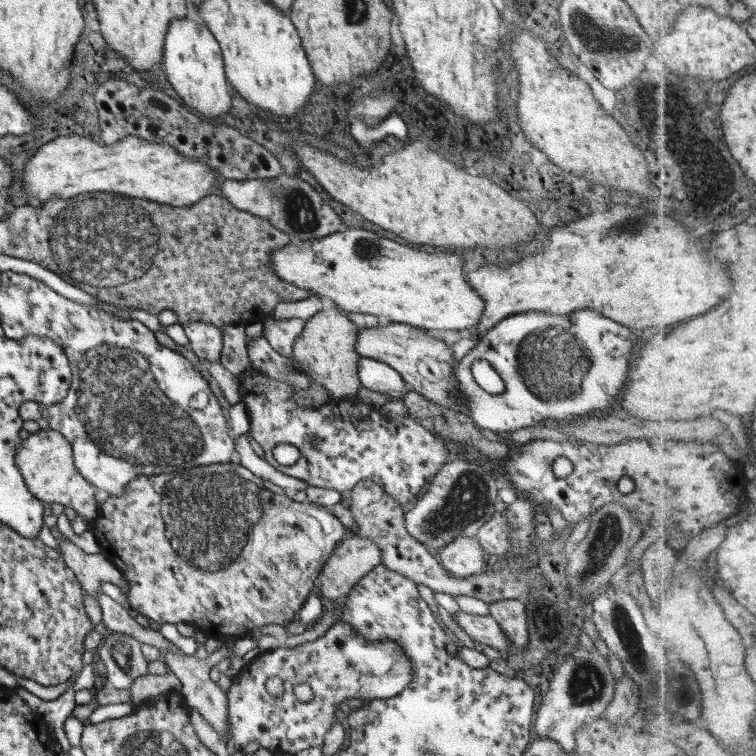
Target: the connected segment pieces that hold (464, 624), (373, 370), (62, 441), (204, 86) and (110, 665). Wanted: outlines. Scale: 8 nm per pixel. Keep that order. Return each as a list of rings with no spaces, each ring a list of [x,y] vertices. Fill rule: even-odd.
[[[460,612],[453,617],[472,640],[478,640],[483,646],[492,646],[503,653],[510,649],[511,642],[492,616]]]
[[[364,356],[357,362],[357,373],[362,387],[385,394],[391,400],[403,400],[405,397],[407,384],[389,364]]]
[[[42,429],[30,433],[17,448],[15,460],[24,477],[27,489],[38,500],[73,508],[87,522],[96,519],[99,514],[99,507],[96,505],[94,495],[98,490],[77,471],[73,461],[72,445],[60,432]]]
[[[191,13],[168,25],[162,53],[163,70],[185,104],[208,119],[220,119],[230,113],[232,100],[226,82],[225,64],[219,43],[212,31]]]
[[[119,632],[102,637],[96,658],[104,664],[109,686],[128,689],[134,680],[148,674],[149,662],[141,651],[141,643],[142,640]]]

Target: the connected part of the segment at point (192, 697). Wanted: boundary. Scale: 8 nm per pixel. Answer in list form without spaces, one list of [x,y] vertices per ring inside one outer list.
[[[229,644],[229,646],[223,645],[220,650],[210,653],[209,657],[203,660],[196,659],[193,655],[181,654],[180,649],[177,652],[173,652],[173,650],[162,652],[162,660],[165,662],[168,672],[174,674],[180,680],[179,696],[182,696],[190,709],[197,710],[224,741],[231,736],[229,733],[231,724],[229,723],[227,694],[210,679],[210,671],[212,666],[216,666],[222,659],[231,657],[230,653],[227,653],[227,648],[231,647],[233,647],[232,644]]]

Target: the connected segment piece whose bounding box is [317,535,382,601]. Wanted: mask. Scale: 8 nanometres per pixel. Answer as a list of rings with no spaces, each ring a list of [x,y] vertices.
[[[349,535],[332,552],[317,580],[319,594],[336,600],[348,595],[350,588],[370,570],[381,565],[382,552],[370,539]]]

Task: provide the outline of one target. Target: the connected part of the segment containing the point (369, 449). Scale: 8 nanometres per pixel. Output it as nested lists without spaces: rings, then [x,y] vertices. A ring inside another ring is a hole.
[[[253,367],[241,373],[239,381],[240,396],[250,415],[249,434],[262,446],[265,460],[278,473],[305,480],[309,486],[341,492],[340,503],[348,508],[353,486],[364,479],[373,480],[397,503],[406,504],[424,490],[448,460],[446,442],[413,417],[388,419],[378,407],[357,398],[330,399],[321,407],[303,409],[293,399],[296,390],[285,380],[276,380]],[[312,435],[320,440],[315,447],[308,441]],[[278,443],[298,448],[301,455],[294,466],[282,466],[274,460],[273,448]]]

